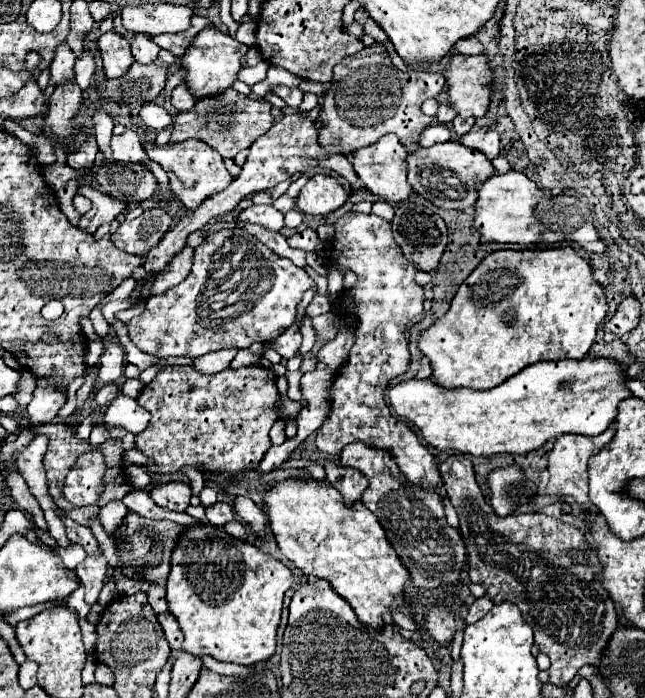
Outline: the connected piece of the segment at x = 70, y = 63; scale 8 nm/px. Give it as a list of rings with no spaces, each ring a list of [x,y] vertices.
[[[68,44],[58,46],[56,56],[54,56],[54,62],[50,66],[50,82],[54,86],[58,86],[62,82],[74,80],[74,62],[76,62],[76,58],[74,58],[70,46]]]

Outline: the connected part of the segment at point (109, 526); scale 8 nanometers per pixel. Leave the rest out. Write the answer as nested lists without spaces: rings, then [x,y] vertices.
[[[112,500],[106,506],[100,508],[100,522],[108,534],[114,534],[116,528],[122,524],[122,518],[126,516],[128,508],[120,500]]]

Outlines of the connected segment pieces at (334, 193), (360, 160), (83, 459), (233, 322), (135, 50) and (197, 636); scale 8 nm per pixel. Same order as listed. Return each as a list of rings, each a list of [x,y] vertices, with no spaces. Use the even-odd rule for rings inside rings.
[[[314,174],[308,184],[300,190],[296,206],[304,214],[326,216],[334,212],[348,200],[348,192],[340,186],[340,182],[330,174]]]
[[[396,134],[382,136],[372,146],[364,146],[364,148],[352,152],[350,158],[352,158],[358,178],[364,182],[364,188],[370,190],[372,194],[382,196],[388,202],[400,202],[412,194],[412,186],[406,182],[406,164],[404,164],[406,148],[400,144]]]
[[[92,450],[78,458],[76,466],[68,472],[64,482],[64,498],[74,506],[88,506],[98,500],[102,492],[102,476],[106,464],[100,450]]]
[[[238,228],[212,232],[204,242],[194,250],[192,270],[184,282],[166,290],[164,294],[150,296],[146,308],[140,316],[132,318],[126,328],[130,340],[146,354],[156,358],[168,356],[190,356],[198,358],[208,352],[224,348],[248,348],[252,342],[272,342],[280,336],[294,320],[296,306],[302,300],[302,294],[316,286],[314,280],[306,274],[304,268],[294,266],[290,260],[274,254],[252,234],[246,234]]]
[[[136,34],[132,38],[132,56],[140,64],[152,64],[158,56],[160,48],[150,40],[148,34]]]
[[[192,524],[184,528],[172,550],[172,566],[166,582],[166,600],[184,632],[182,650],[204,656],[210,654],[222,662],[252,666],[268,660],[276,646],[276,628],[280,624],[284,592],[294,584],[292,570],[272,554],[254,544],[232,538],[224,528],[214,524]]]

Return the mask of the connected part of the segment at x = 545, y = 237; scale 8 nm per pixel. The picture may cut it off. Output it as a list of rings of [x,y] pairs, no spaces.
[[[508,170],[506,174],[492,174],[488,180],[476,184],[476,204],[474,204],[474,226],[480,232],[480,236],[486,242],[510,242],[510,244],[540,244],[540,246],[552,246],[552,244],[564,244],[564,246],[580,246],[586,252],[604,252],[606,244],[600,240],[594,224],[592,224],[592,212],[588,204],[580,202],[574,196],[552,196],[548,192],[538,190],[538,186],[522,172]]]

